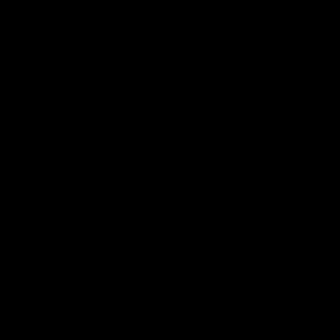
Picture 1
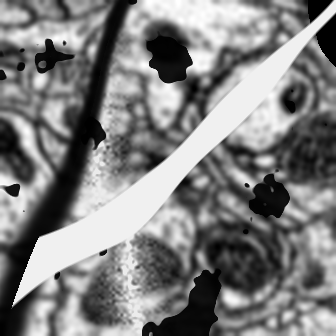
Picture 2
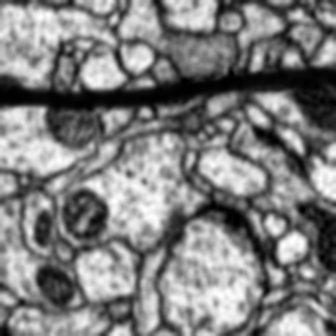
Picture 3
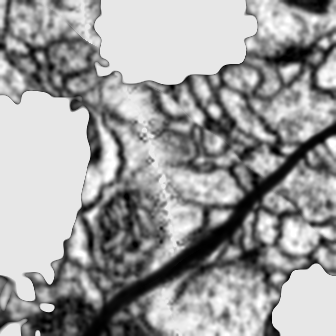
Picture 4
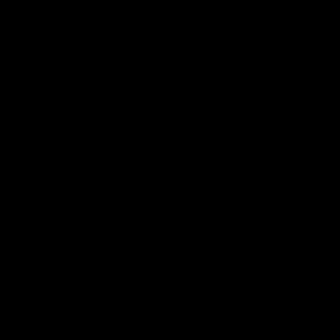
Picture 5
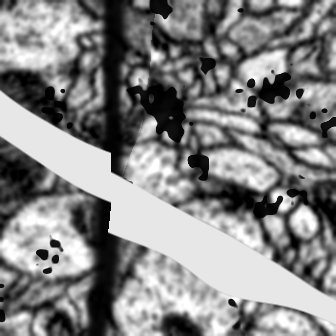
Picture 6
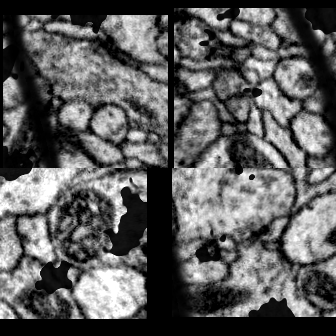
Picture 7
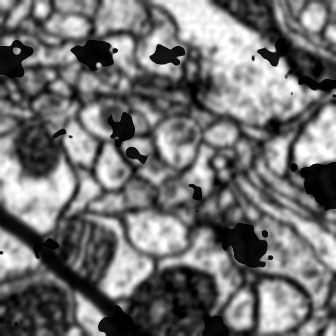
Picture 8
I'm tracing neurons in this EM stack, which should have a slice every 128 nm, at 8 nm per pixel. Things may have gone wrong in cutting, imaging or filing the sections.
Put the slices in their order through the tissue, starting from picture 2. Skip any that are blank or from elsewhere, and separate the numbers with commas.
2, 8, 4, 7, 3, 6

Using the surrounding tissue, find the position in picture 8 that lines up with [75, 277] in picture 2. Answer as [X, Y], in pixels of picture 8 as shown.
[123, 290]

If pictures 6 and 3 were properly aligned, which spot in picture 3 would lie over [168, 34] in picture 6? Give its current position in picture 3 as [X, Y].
[198, 77]

